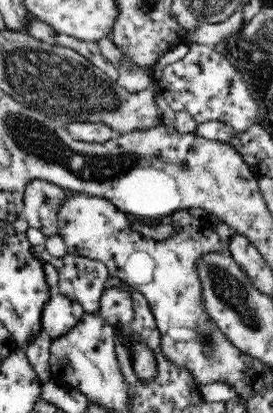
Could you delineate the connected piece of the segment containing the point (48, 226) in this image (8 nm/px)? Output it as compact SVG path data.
M32 180L23 200L23 220L42 232L46 238L58 235L58 212L71 194L72 192L46 180Z

